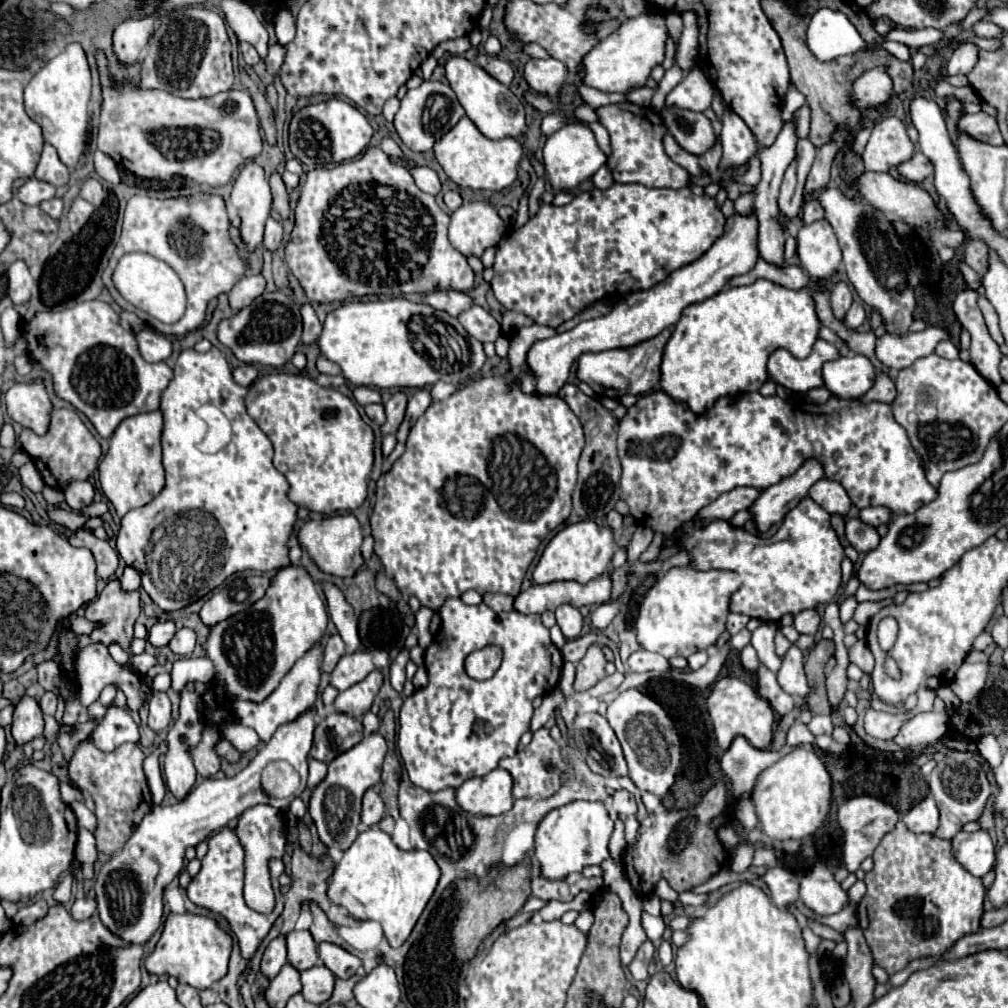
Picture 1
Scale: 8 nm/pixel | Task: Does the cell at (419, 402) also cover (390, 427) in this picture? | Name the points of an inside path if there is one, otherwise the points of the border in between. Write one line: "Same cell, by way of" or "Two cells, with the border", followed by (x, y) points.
Two cells, with the border (396, 435), (397, 430), (399, 429), (401, 422), (403, 422), (406, 414), (409, 392)

